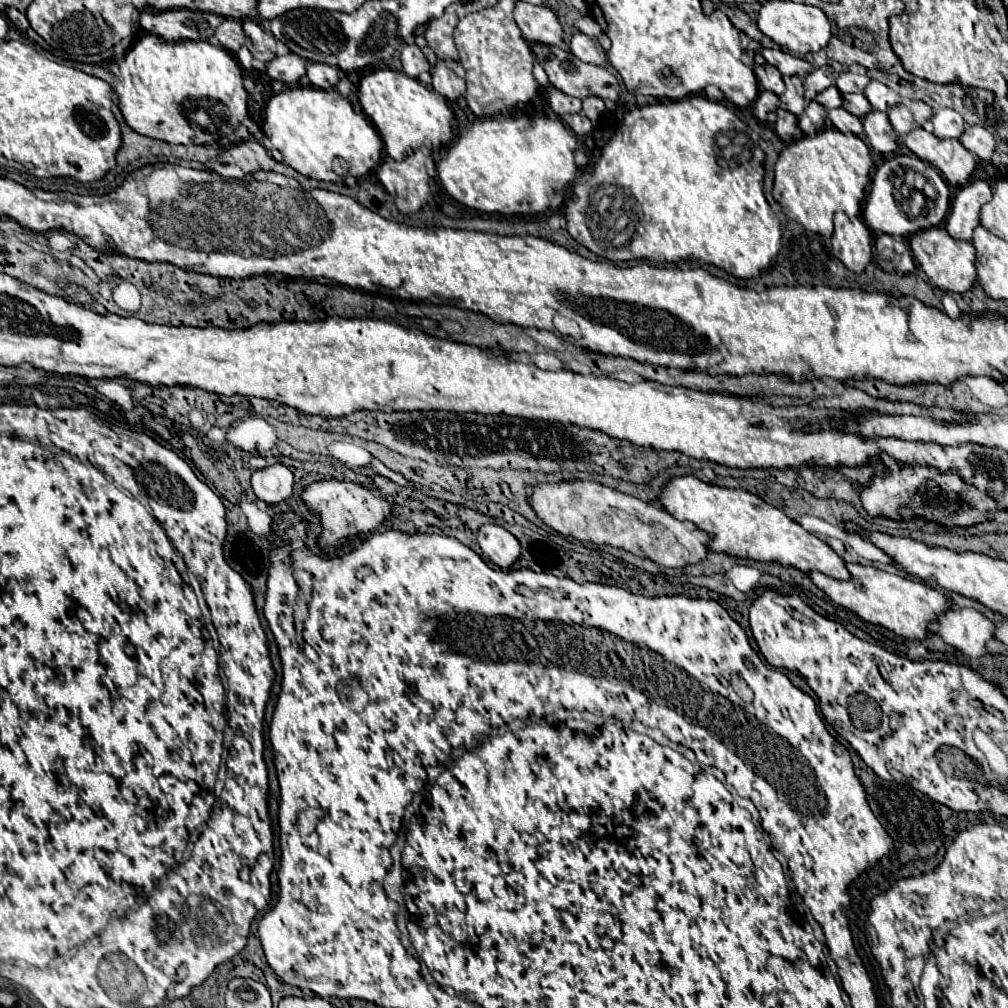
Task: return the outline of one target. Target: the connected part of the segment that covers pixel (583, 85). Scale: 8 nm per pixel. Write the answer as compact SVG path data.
M527 43L531 53L537 57L537 61L541 63L541 67L545 69L549 81L561 89L563 93L567 95L573 95L573 97L579 97L579 99L585 99L589 95L595 95L595 97L601 97L601 99L611 99L611 101L619 101L619 95L621 95L621 85L619 81L615 79L613 73L609 73L607 69L603 67L597 67L597 65L589 65L589 63L583 63L579 61L573 53L569 51L563 51L559 47L545 47L543 43Z

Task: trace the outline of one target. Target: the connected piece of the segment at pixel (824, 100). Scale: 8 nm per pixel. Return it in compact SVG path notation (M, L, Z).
M831 85L827 87L827 91L821 91L817 97L815 97L817 103L821 103L825 109L835 109L835 107L841 107L843 105L843 97L841 97L841 91Z

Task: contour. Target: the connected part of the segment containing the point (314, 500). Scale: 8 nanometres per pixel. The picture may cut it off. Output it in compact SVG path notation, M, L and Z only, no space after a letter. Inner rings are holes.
M335 477L313 481L311 485L307 485L301 491L301 501L311 513L315 513L321 519L321 533L317 537L317 543L323 553L347 545L347 541L351 541L357 535L367 535L369 531L375 531L385 523L385 519L393 515L393 505L387 499L375 495L371 489L363 487L361 483L335 479Z

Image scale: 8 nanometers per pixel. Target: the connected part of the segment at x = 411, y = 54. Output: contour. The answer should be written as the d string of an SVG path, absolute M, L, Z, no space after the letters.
M407 45L401 51L401 63L403 63L403 71L409 77L417 77L421 71L429 71L429 63L417 45Z

